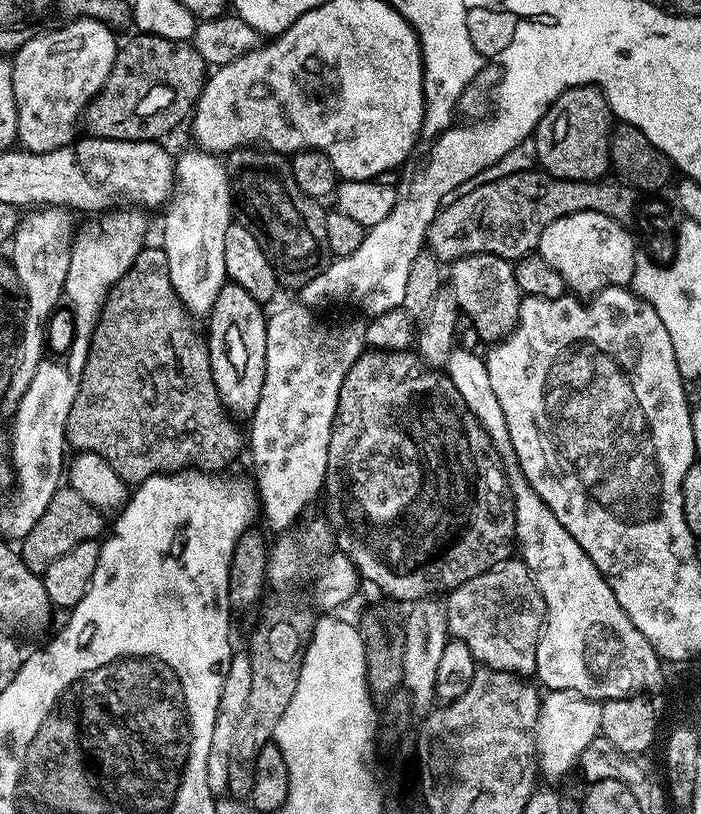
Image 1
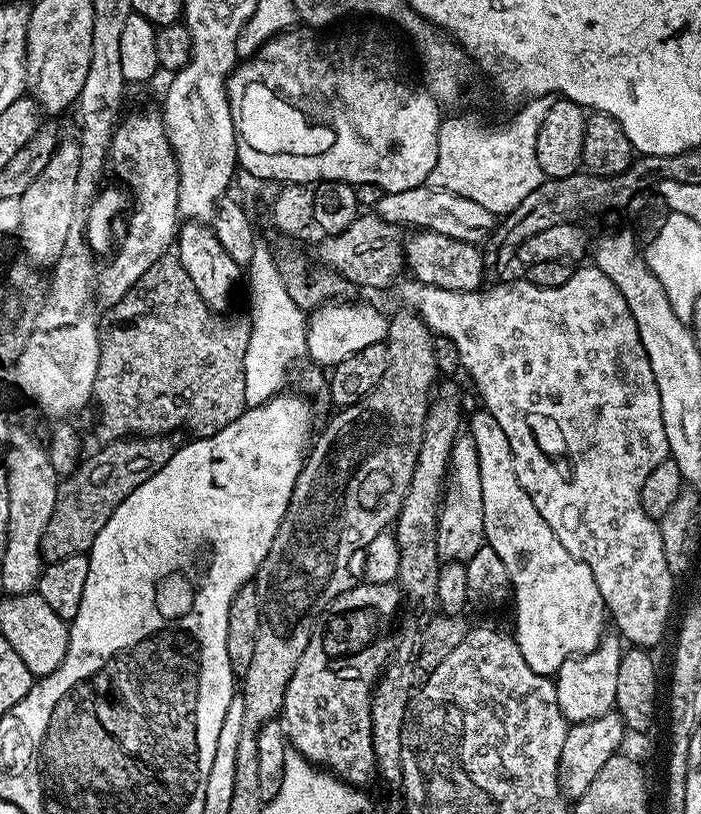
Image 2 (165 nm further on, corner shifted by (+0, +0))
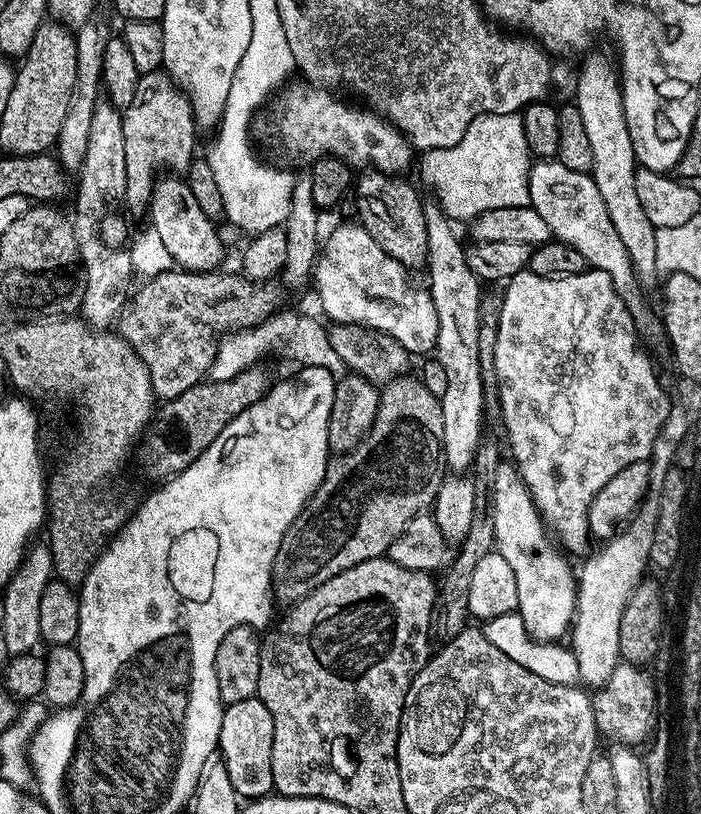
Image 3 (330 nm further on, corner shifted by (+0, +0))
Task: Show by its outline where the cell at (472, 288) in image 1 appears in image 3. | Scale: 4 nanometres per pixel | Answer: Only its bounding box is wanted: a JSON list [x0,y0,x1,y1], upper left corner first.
[354,170,428,270]

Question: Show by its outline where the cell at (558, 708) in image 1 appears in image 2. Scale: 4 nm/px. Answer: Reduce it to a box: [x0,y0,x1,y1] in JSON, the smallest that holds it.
[554,634,622,722]

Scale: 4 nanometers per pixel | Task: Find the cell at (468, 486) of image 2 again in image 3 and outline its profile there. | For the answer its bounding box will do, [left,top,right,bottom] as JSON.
[424,202,486,470]

